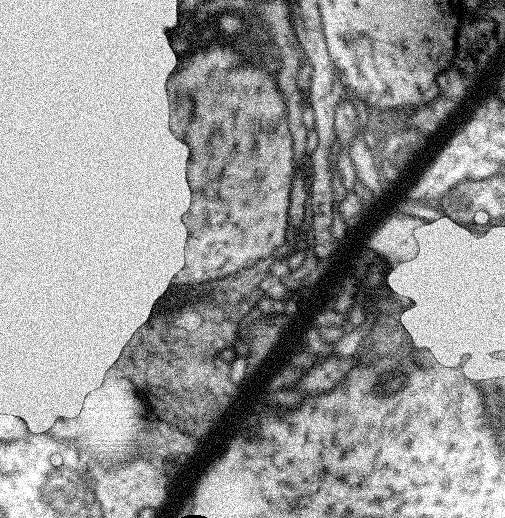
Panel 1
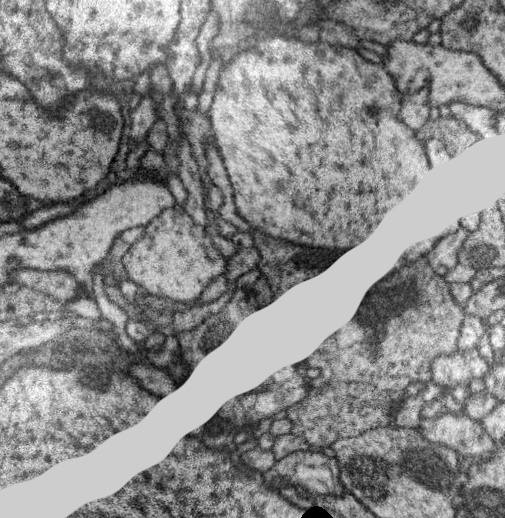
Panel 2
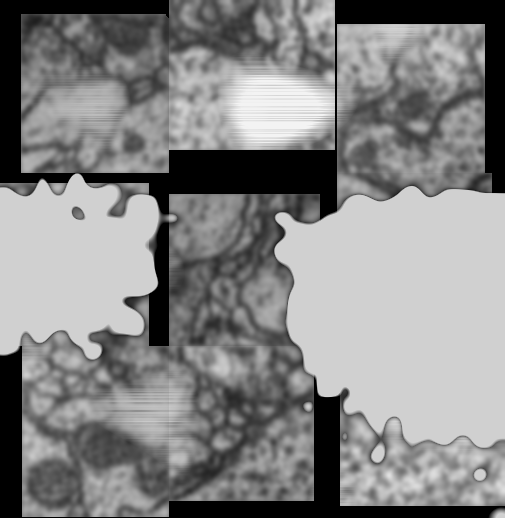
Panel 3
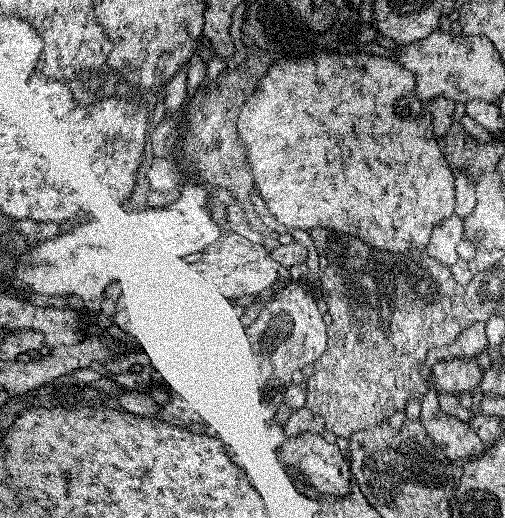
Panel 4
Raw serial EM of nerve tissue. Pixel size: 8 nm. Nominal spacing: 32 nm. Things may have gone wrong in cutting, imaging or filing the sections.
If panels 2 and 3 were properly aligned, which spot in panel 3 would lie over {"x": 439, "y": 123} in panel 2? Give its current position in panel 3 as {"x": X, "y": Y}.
{"x": 63, "y": 168}

